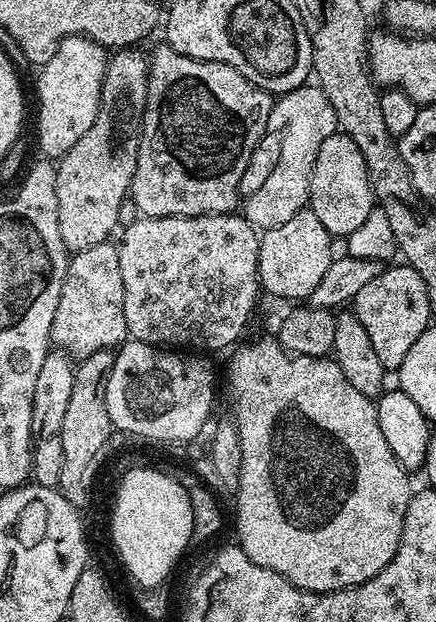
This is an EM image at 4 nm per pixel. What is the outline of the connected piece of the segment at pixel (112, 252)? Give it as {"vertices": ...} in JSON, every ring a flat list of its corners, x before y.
{"vertices":[[105,241,104,243,96,243,96,247,88,247,84,251,73,254,69,258,66,266,66,274,64,275,64,287,60,287,60,303,56,306,56,319,52,319,52,331,50,332,51,342,61,352,70,354,71,358,81,359,92,355,101,349,113,350,115,347,121,346,127,340,128,334,126,324,124,323,124,279,120,275,120,255,118,254,117,244]]}

